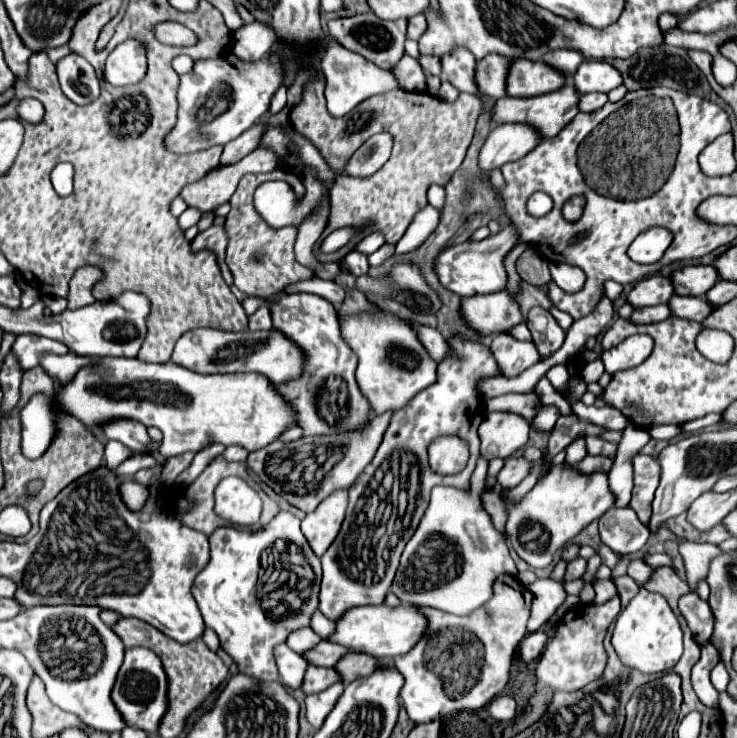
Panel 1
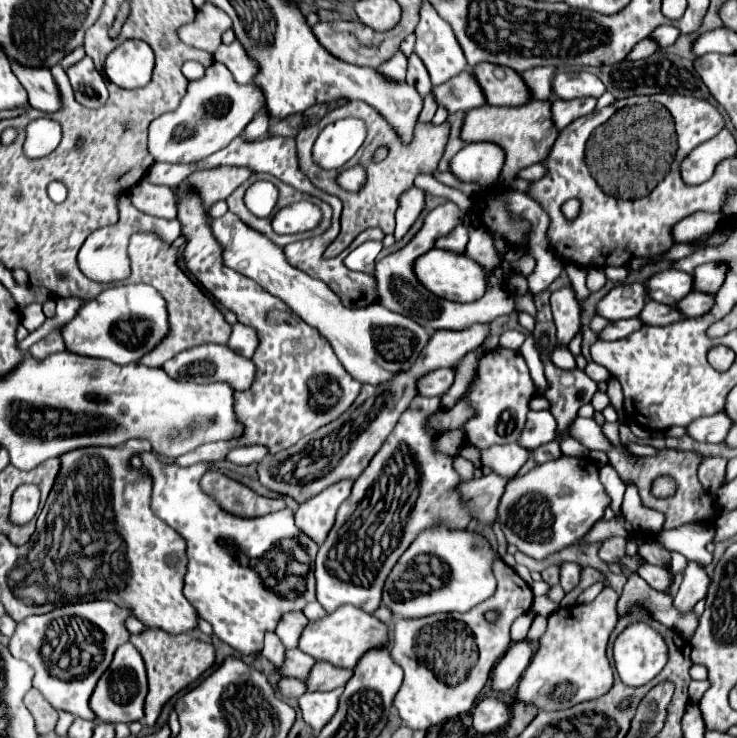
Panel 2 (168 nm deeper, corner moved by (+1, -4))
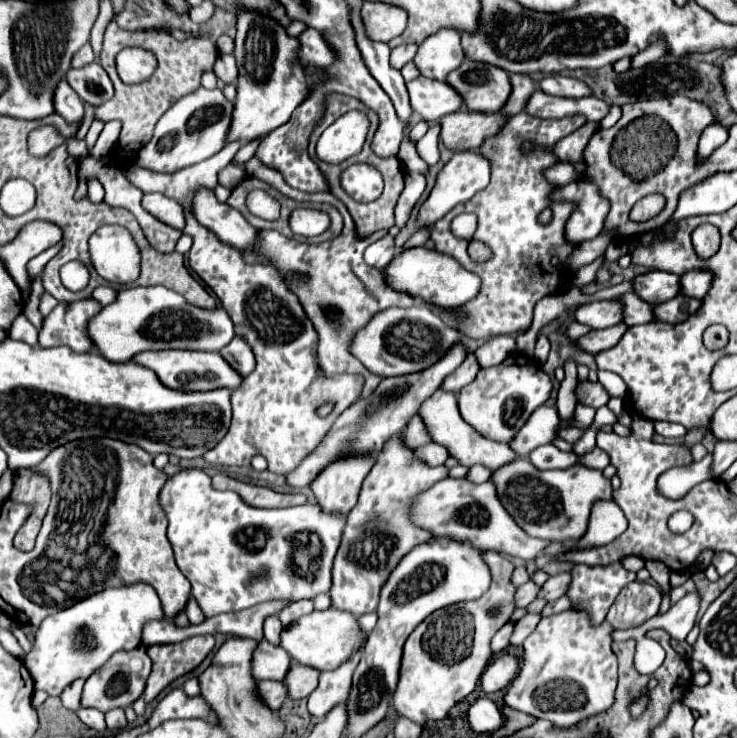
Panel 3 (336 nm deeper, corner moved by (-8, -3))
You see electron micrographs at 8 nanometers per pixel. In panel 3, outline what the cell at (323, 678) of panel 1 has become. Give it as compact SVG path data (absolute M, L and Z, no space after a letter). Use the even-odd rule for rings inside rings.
M257 681L257 697L261 697L261 701L265 701L273 713L277 713L287 699L287 689L281 681Z

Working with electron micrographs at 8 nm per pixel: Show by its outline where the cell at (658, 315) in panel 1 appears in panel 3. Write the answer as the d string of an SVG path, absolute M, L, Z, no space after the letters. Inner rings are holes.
M613 325L613 327L607 327L607 329L601 329L601 331L589 331L587 335L579 337L575 341L575 345L585 351L585 353L591 353L591 355L597 355L599 351L605 351L605 349L611 349L619 343L621 335L625 333L625 325Z

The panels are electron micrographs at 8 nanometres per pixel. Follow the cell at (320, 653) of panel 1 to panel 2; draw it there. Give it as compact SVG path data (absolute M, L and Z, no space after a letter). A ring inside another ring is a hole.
M298 648L286 650L286 664L284 664L284 670L280 674L306 680L314 664L316 664L316 660L310 654L304 654L302 650L298 650Z

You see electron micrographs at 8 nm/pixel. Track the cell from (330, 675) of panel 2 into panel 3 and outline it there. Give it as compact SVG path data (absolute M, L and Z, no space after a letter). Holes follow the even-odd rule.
M293 663L293 669L289 669L289 675L285 675L285 687L289 689L289 699L303 699L313 693L317 687L319 671Z

